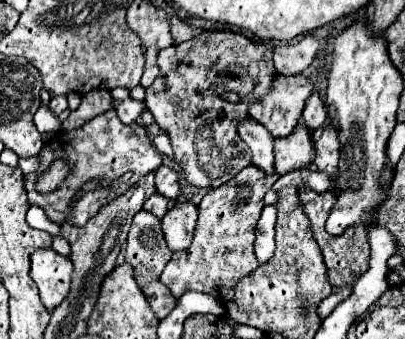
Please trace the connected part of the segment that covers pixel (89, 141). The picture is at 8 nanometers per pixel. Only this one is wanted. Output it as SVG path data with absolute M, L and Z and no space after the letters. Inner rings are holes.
M107 110L99 116L95 116L93 120L89 120L87 124L83 124L81 128L77 130L71 130L71 132L65 132L65 134L57 134L55 138L49 140L49 144L39 152L39 158L41 158L41 168L39 172L35 174L25 174L25 190L29 194L29 202L31 204L37 204L45 210L45 214L61 224L65 220L65 214L67 218L75 224L75 226L85 226L103 206L107 206L107 202L115 200L117 196L125 194L125 190L129 190L133 184L137 184L145 174L149 172L155 172L159 166L161 166L161 154L157 152L157 148L151 144L147 132L143 126L139 124L123 124L117 114L113 114L113 110ZM55 160L65 160L67 166L69 166L69 174L67 178L61 182L61 186L53 192L47 192L47 194L41 194L35 190L35 184L37 184L37 178L49 170L49 166L55 162ZM127 174L127 180L123 182L117 182L121 176ZM87 180L105 180L105 182L111 182L111 186L107 188L101 188L101 190L95 190L95 192L87 192L83 194L75 204L73 204L73 198L75 198L75 192L79 190L81 184L85 184Z

